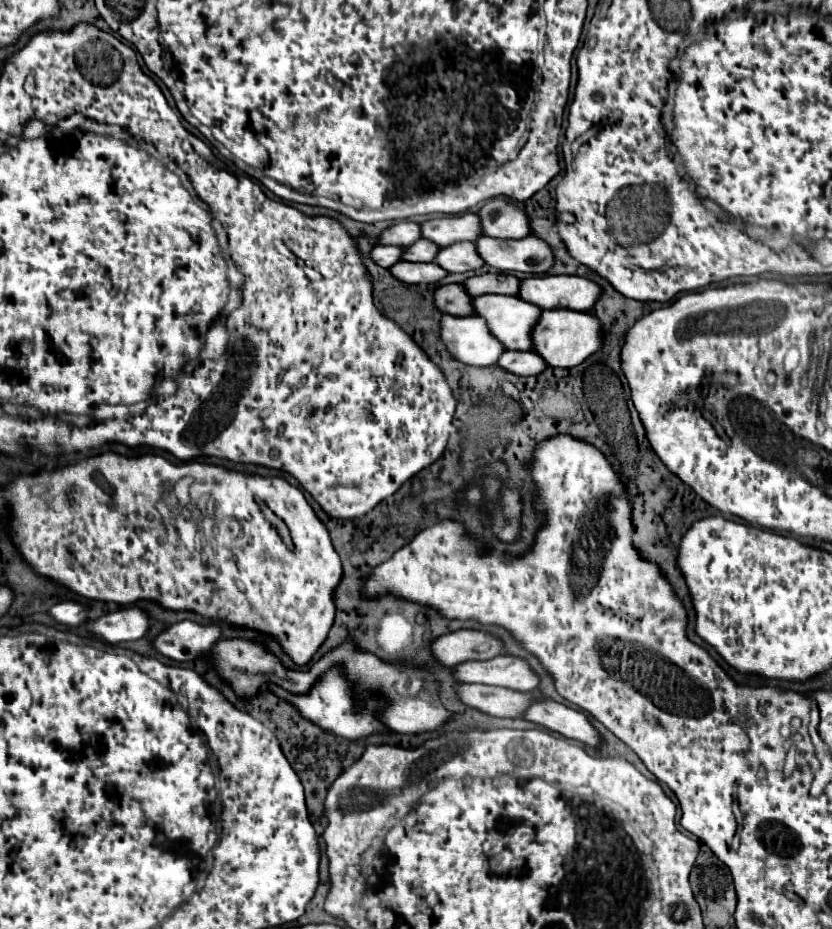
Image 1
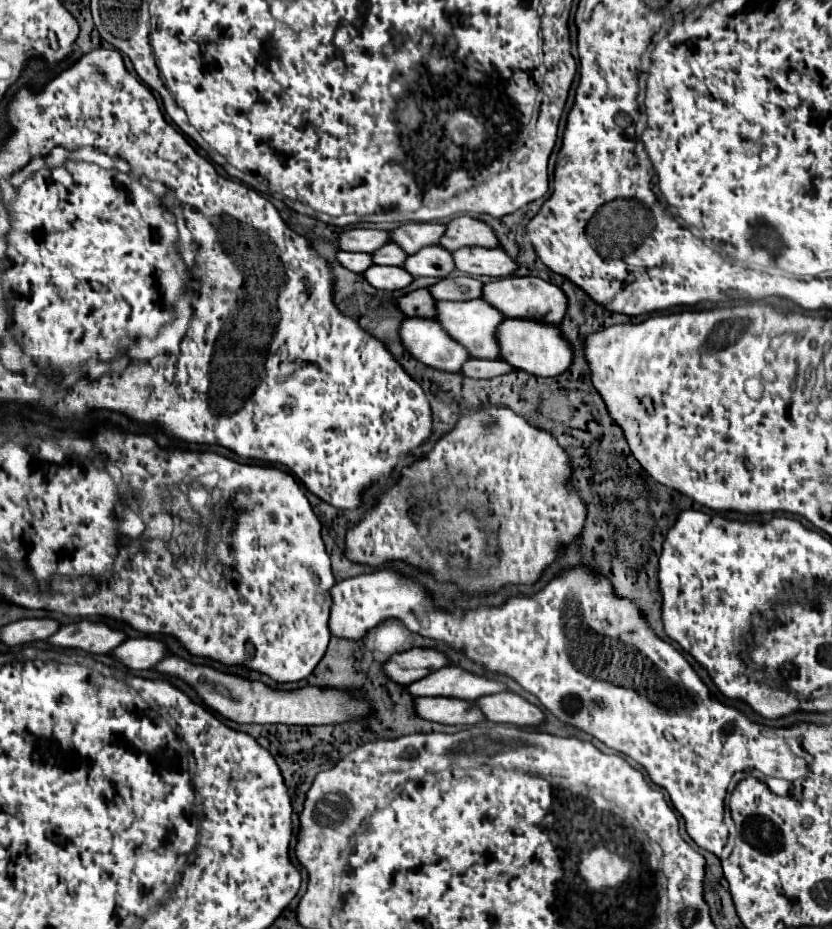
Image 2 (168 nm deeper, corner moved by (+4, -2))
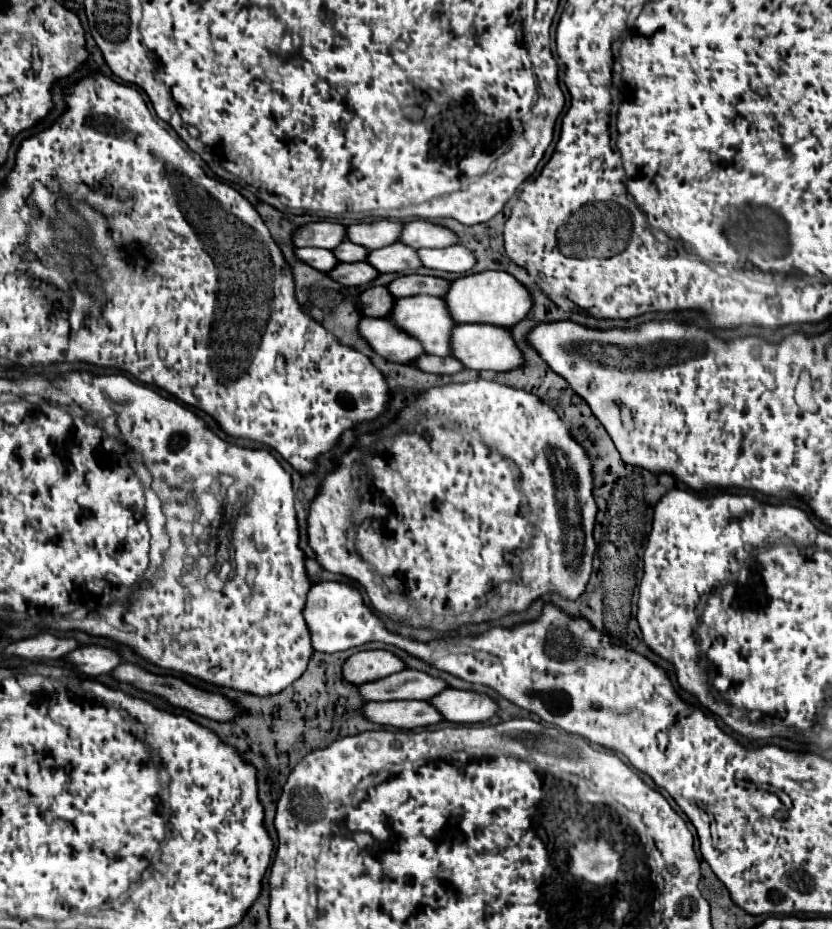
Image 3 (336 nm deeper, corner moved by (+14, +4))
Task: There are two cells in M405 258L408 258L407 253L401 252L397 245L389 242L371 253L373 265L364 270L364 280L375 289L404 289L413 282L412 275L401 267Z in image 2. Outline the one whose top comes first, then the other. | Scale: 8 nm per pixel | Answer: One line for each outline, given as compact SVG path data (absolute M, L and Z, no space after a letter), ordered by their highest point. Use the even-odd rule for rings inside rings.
M391 242L371 253L371 260L374 265L401 266L405 258L408 258L407 253L401 252L401 249Z
M372 265L364 270L364 280L372 288L396 291L402 290L413 282L412 275L401 266Z

